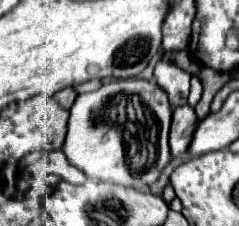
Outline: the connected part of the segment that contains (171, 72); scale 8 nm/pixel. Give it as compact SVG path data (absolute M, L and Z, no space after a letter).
M160 58L160 62L154 68L154 78L158 86L168 94L168 100L172 106L182 106L188 100L188 88L190 88L190 74L176 66L172 60Z

